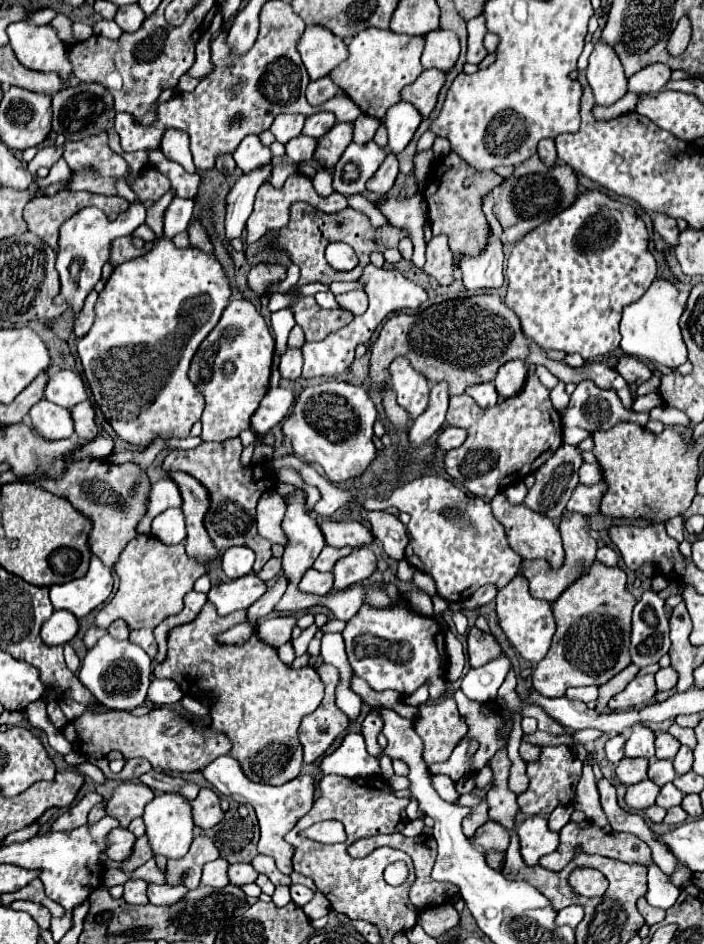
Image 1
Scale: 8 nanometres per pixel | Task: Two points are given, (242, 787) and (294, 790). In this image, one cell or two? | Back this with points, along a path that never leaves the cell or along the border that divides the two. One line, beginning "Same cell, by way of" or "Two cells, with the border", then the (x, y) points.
Same cell, by way of (268, 798)

